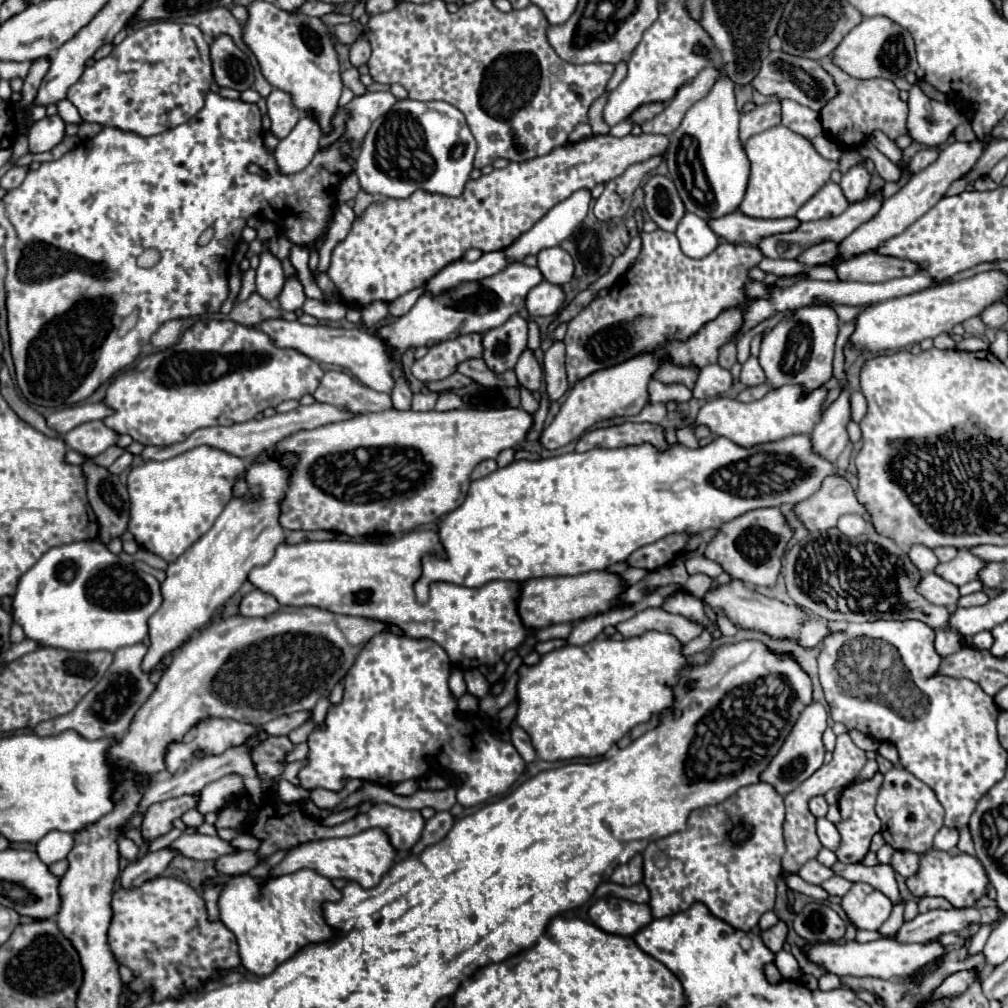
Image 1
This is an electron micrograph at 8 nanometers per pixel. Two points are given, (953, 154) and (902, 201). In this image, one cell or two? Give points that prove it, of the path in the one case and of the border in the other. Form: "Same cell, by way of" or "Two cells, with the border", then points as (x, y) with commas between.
Same cell, by way of (902, 198)

